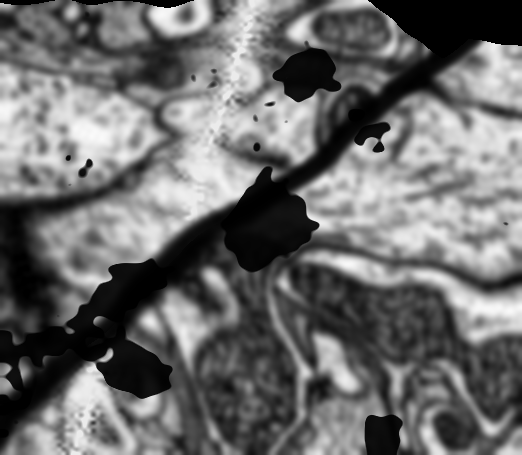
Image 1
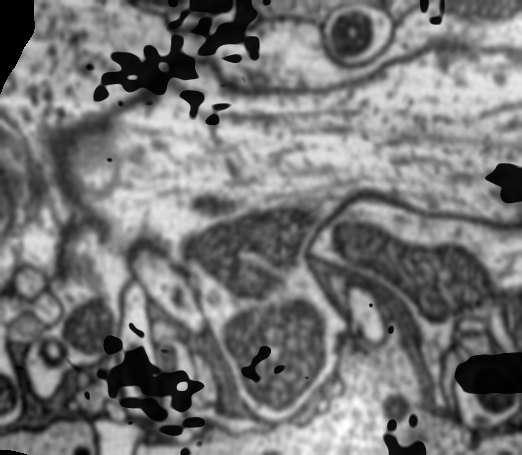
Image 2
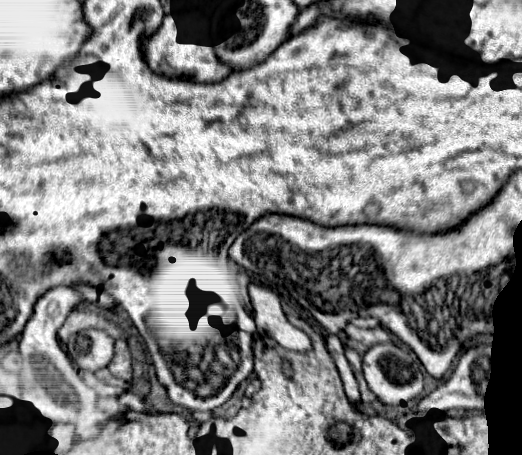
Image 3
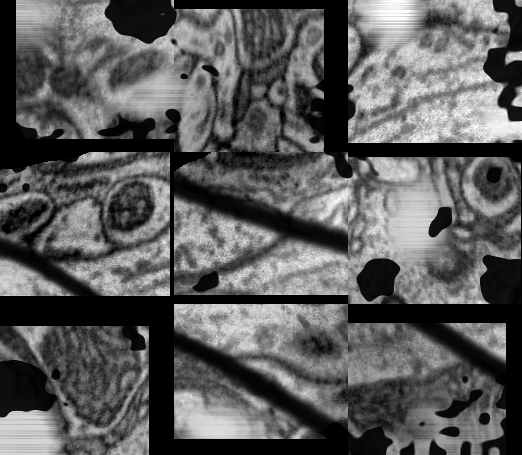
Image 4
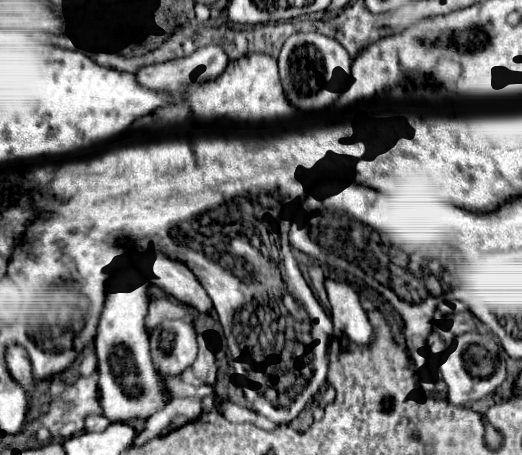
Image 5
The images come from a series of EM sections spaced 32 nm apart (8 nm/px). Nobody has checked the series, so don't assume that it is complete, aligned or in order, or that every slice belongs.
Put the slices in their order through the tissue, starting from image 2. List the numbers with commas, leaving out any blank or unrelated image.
2, 5, 1, 3, 4

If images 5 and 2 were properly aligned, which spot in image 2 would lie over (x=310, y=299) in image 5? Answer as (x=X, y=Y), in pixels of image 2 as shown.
(x=324, y=300)

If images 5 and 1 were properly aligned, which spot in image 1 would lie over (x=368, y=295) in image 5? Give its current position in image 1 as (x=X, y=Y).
(x=355, y=349)

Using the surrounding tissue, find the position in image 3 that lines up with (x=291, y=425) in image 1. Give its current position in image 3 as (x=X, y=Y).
(x=239, y=373)

